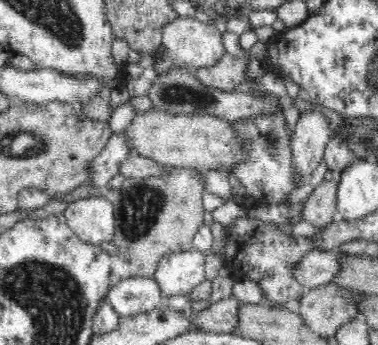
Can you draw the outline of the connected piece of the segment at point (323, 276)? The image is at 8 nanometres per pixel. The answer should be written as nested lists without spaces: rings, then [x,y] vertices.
[[[337,250],[309,252],[295,268],[295,277],[308,289],[331,283],[341,272],[341,256]]]

